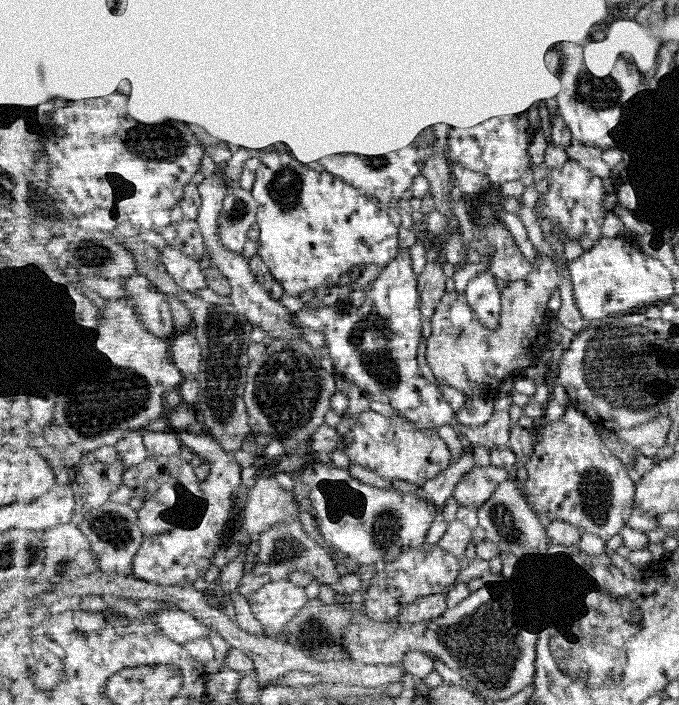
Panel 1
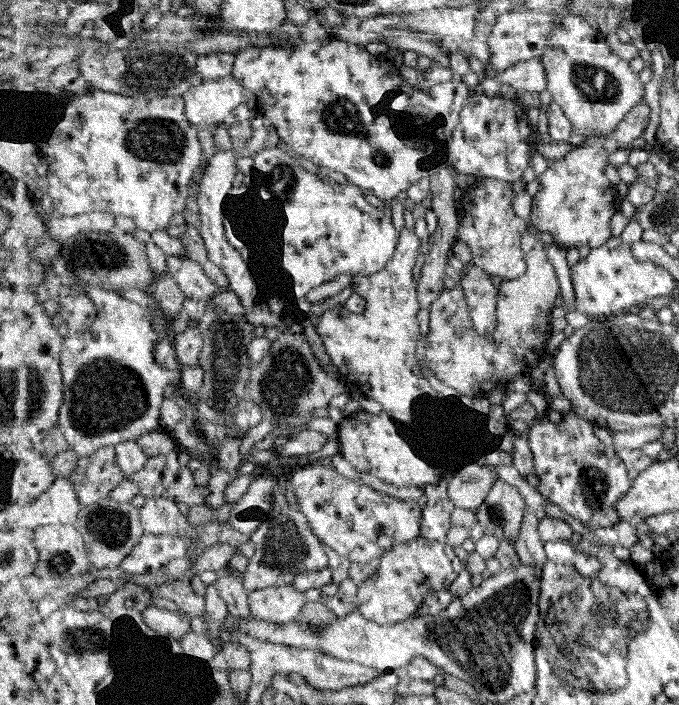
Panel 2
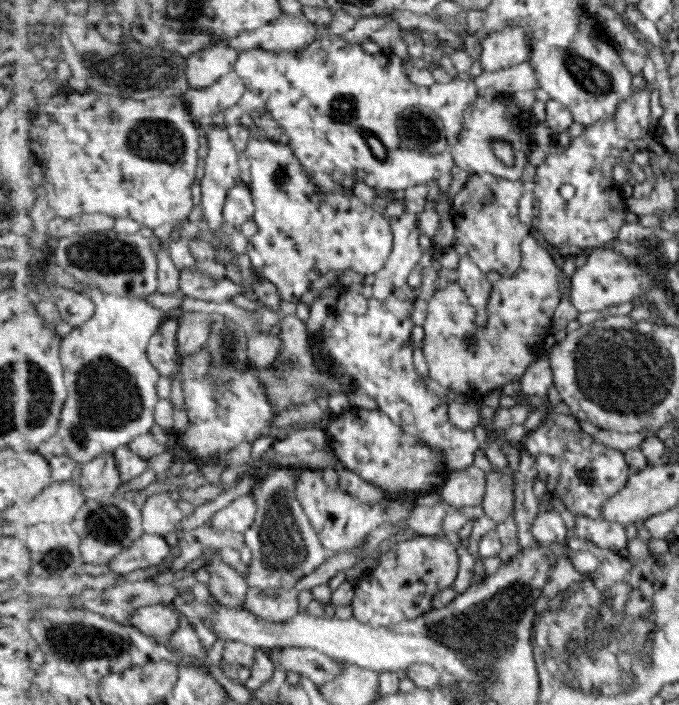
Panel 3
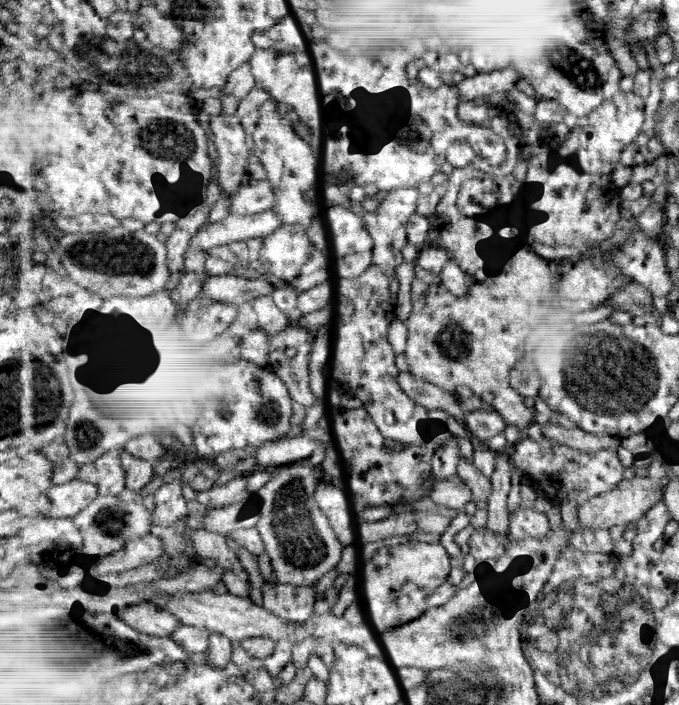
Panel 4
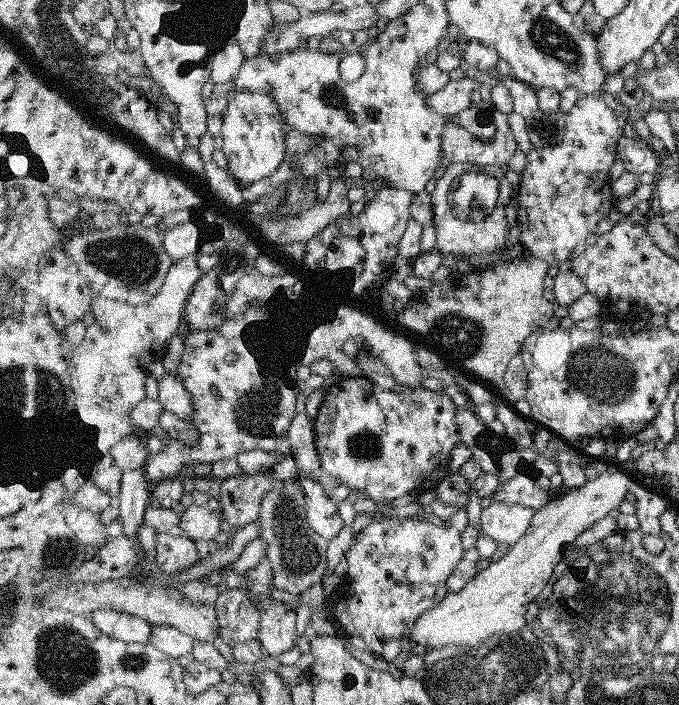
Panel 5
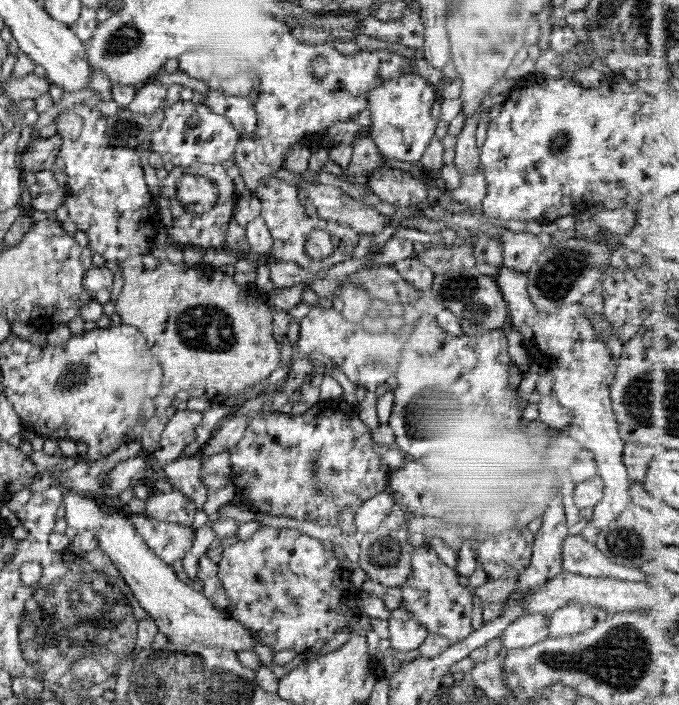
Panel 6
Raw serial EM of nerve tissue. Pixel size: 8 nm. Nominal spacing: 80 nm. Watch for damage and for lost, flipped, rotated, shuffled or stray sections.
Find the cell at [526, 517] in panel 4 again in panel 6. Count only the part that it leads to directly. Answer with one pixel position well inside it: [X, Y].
[171, 507]

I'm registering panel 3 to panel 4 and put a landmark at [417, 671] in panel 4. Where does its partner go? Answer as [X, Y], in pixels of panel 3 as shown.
[428, 669]

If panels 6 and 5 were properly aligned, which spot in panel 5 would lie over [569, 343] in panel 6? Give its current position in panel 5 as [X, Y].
[120, 342]

